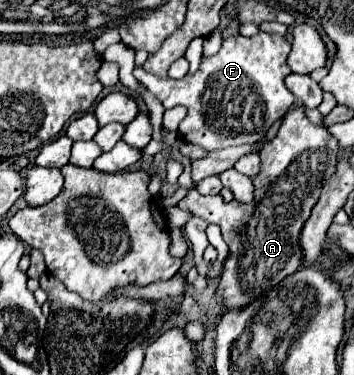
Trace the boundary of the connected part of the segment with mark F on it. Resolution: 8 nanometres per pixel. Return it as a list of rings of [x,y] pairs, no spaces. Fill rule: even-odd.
[[[259,32],[251,38],[241,34],[225,38],[215,56],[203,56],[197,72],[181,80],[159,78],[135,66],[133,76],[151,90],[165,108],[185,106],[187,116],[179,124],[179,136],[185,142],[199,144],[207,152],[239,144],[255,144],[265,138],[275,120],[283,118],[295,102],[291,90],[285,86],[285,76],[291,74],[287,56],[291,42],[279,34]]]

